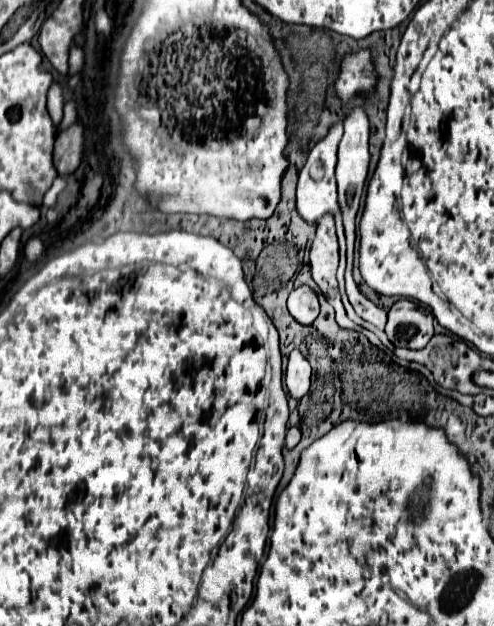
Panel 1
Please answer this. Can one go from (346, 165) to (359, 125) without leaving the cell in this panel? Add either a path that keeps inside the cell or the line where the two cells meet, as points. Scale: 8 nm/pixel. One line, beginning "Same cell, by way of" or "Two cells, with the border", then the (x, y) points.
Same cell, by way of (351, 144)

